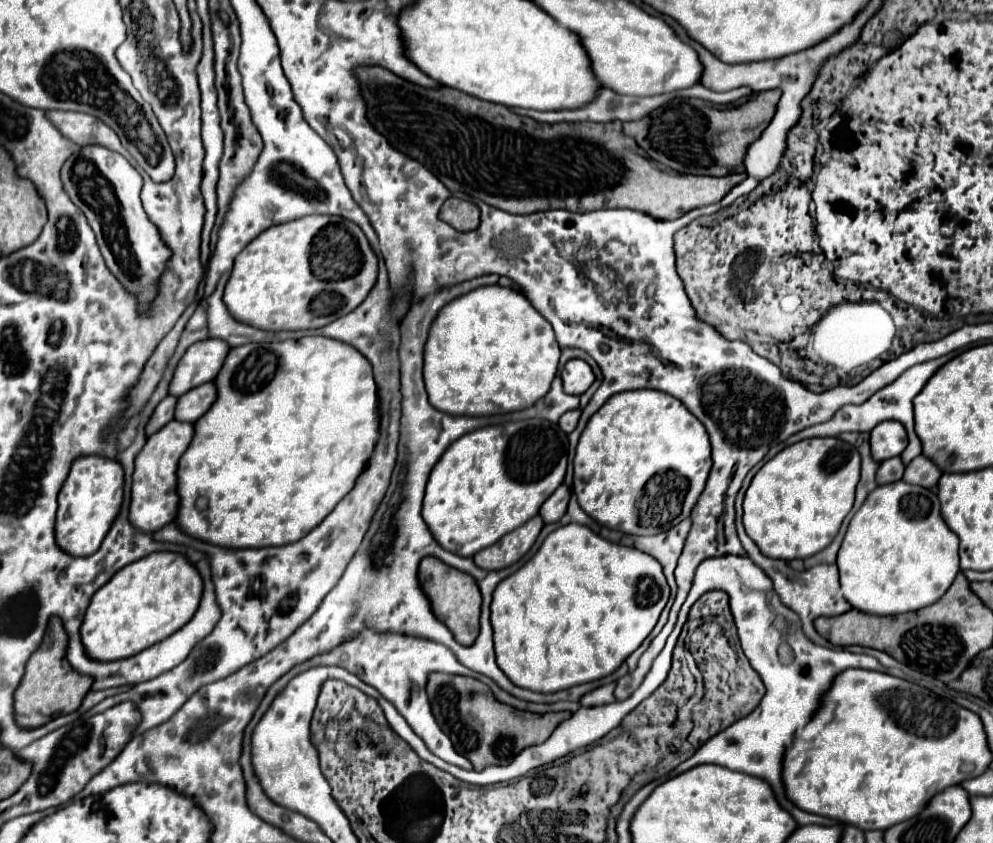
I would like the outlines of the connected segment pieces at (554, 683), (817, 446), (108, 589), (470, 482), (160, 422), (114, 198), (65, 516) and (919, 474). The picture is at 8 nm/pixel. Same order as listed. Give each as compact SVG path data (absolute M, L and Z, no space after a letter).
M571 523L555 529L541 549L517 573L493 591L491 627L497 665L517 687L537 693L557 693L611 675L653 631L669 599L661 563L633 547L623 547L595 535L589 527Z
M815 437L785 447L757 471L745 493L745 533L773 559L807 559L823 551L853 507L859 473L859 451L841 439Z
M153 553L123 567L93 597L81 623L81 643L93 661L119 661L141 653L177 629L197 611L203 583L197 569L177 553Z
M545 419L507 421L475 429L447 447L433 467L425 489L425 523L435 541L451 553L473 557L479 549L497 543L505 533L517 529L539 513L543 501L563 483L567 471L567 435L557 423Z
M167 395L157 407L155 407L155 411L153 411L153 415L151 415L151 419L149 419L149 423L145 425L145 433L155 433L155 431L159 431L163 425L167 425L171 419L173 419L173 409L175 409L175 403L177 403L177 397L171 397L171 395Z
M85 145L65 161L61 179L69 199L85 213L107 267L139 297L139 307L145 309L157 295L157 279L171 257L171 251L161 241L157 227L147 219L141 207L141 175L121 153L109 151L101 145Z
M79 457L59 493L55 523L57 545L69 555L91 555L99 549L123 501L123 467L103 457Z
M919 455L905 467L903 481L921 485L921 487L935 487L939 477L941 477L941 471L937 469L937 465L933 465L933 461L929 461L927 457Z

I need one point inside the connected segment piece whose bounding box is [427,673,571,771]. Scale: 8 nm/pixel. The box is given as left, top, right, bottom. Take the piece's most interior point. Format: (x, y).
(488, 732)

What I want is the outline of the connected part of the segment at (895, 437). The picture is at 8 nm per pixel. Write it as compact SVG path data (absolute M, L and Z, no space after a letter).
M899 421L879 423L871 431L871 455L879 463L901 455L905 447L907 447L907 433Z

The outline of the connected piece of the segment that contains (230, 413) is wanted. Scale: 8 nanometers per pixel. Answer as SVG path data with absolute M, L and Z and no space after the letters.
M303 337L299 341L279 341L279 343L247 343L241 347L233 347L215 377L217 399L211 409L195 421L195 435L189 449L183 453L177 469L177 491L181 493L181 509L177 513L179 529L205 543L213 543L225 549L261 549L271 545L287 545L305 537L313 527L317 527L333 507L353 489L355 479L367 465L367 459L377 441L379 429L379 413L377 413L377 387L373 381L369 361L355 351L351 345L329 337Z

